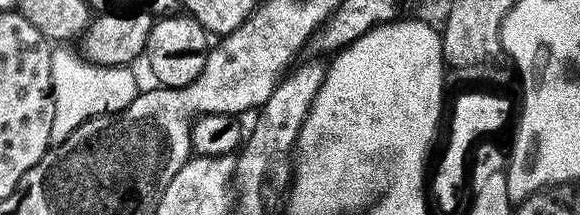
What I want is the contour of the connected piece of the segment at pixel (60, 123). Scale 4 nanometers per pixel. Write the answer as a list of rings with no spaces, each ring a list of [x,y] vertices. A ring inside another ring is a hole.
[[[56,45],[51,48],[53,117],[50,144],[62,144],[68,137],[94,116],[120,112],[128,107],[140,93],[140,86],[133,68],[129,66],[97,66],[90,63],[74,48]]]

